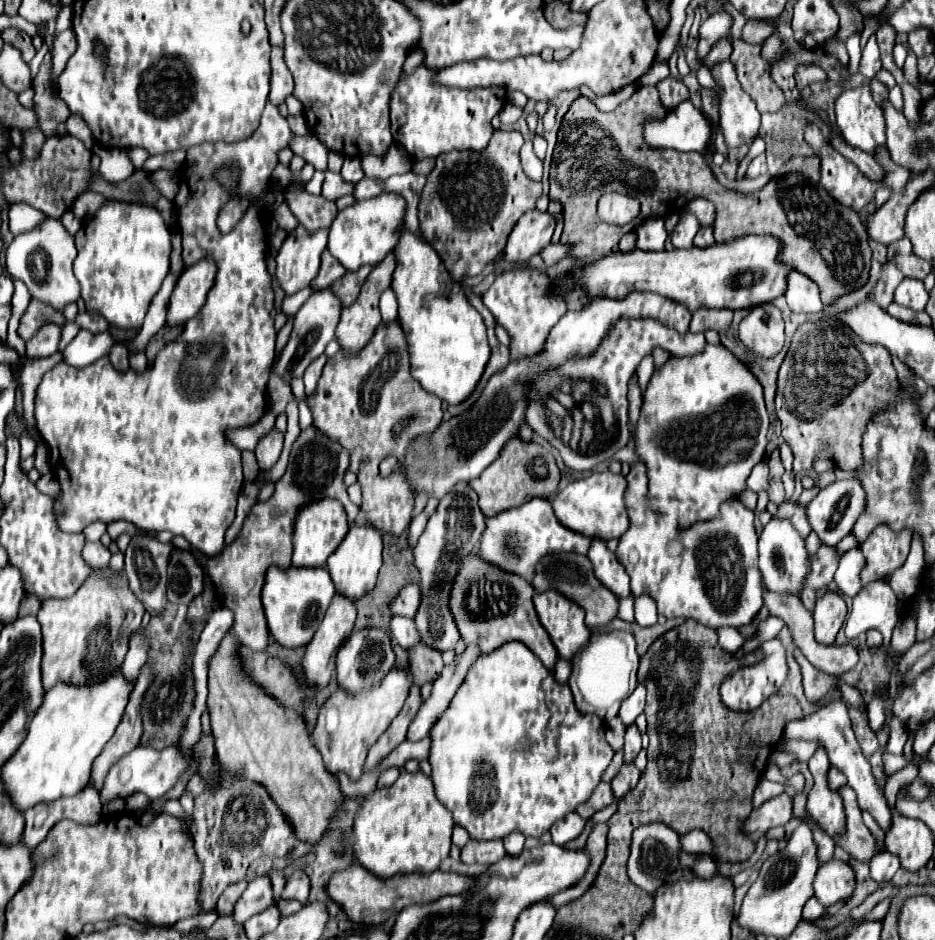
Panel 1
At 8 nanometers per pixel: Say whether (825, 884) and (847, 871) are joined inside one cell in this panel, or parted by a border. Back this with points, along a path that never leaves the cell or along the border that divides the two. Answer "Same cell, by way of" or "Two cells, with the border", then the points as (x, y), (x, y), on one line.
Same cell, by way of (835, 874)

